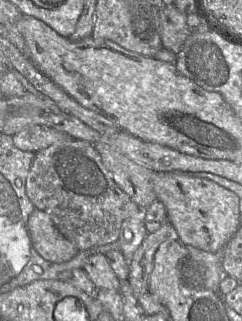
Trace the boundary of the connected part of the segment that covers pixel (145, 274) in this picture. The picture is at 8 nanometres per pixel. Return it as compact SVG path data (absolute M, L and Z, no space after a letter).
M166 220L158 230L146 235L130 261L128 280L135 294L149 291L149 277L158 247L165 241L178 239L178 233L169 220Z

